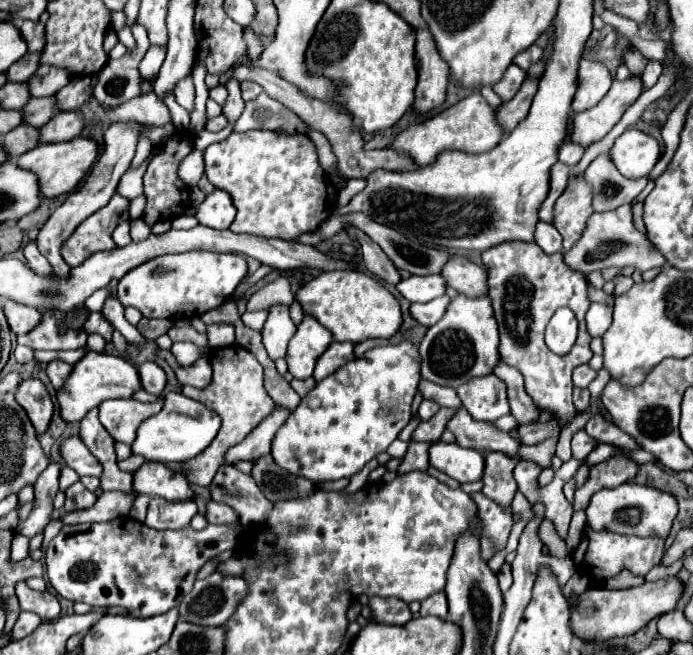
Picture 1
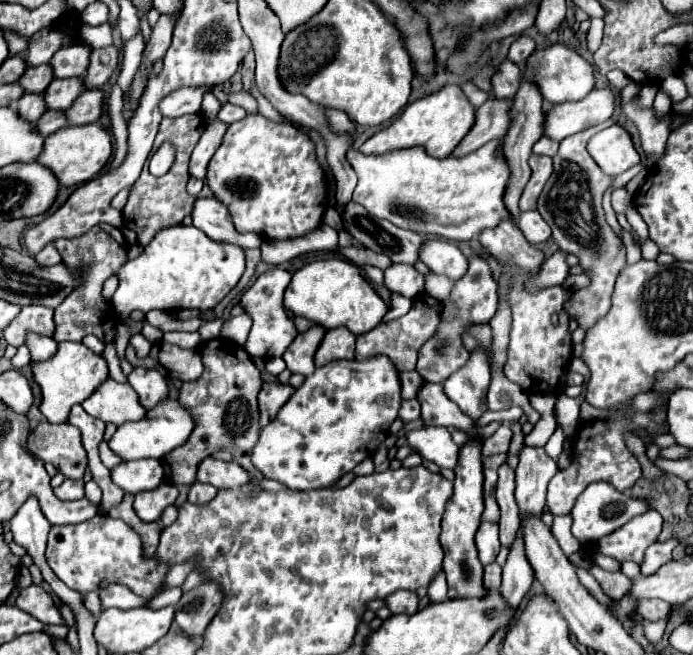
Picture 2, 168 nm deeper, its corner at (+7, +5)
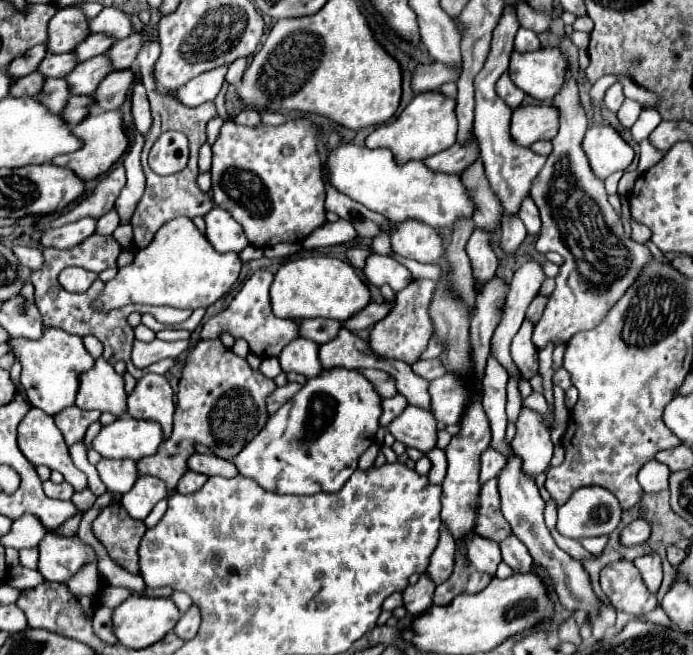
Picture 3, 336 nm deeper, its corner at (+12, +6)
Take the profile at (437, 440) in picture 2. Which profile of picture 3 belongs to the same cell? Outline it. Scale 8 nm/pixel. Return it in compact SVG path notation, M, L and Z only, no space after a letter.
M408 404L408 408L388 424L388 432L408 448L418 448L424 454L436 446L436 420L424 408Z

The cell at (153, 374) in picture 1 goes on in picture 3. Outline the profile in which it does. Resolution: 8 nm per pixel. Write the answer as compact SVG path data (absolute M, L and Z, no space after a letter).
M146 374L138 380L134 392L128 396L126 414L136 420L154 420L162 426L164 440L172 434L172 414L174 414L174 392L164 376Z

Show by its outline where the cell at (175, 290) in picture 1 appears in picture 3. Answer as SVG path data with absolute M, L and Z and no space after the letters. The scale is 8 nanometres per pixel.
M176 218L158 230L150 246L138 250L132 264L120 268L118 274L106 282L104 290L94 300L94 306L104 312L128 304L154 304L190 310L208 308L232 288L240 274L240 266L238 254L216 252L190 218Z

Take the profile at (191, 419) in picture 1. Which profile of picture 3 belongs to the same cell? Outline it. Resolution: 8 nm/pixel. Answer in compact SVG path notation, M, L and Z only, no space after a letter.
M120 416L116 422L102 426L100 434L92 440L92 448L102 458L130 458L140 460L152 456L162 444L162 430L150 420L130 420Z

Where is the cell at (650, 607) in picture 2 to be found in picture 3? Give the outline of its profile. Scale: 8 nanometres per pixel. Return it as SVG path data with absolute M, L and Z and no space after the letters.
M616 560L600 572L602 592L616 610L642 616L658 606L658 600L648 592L638 568L630 560Z

